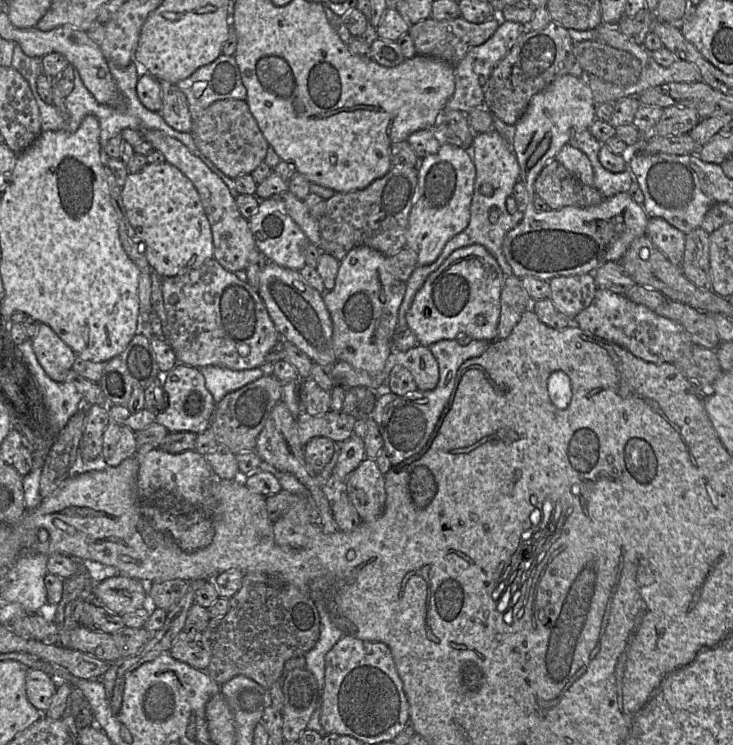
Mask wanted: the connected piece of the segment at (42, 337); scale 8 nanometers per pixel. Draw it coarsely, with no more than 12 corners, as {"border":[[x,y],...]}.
{"border":[[39,324],[32,348],[45,373],[65,382],[76,354]]}

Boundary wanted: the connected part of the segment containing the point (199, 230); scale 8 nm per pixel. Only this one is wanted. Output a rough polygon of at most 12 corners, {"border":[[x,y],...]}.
{"border":[[177,167],[129,173],[122,200],[162,277],[213,258],[199,194]]}

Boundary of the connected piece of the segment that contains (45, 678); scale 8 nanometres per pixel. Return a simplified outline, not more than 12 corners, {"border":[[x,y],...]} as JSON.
{"border":[[28,668],[25,685],[29,702],[45,712],[57,680]]}

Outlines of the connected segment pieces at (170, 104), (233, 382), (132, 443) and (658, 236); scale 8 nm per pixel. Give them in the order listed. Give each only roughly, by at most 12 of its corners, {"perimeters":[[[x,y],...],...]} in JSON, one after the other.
{"perimeters":[[[161,80],[165,122],[191,132],[193,120],[184,93]],[[267,367],[198,369],[216,404],[226,394],[257,380]],[[110,421],[101,462],[117,466],[137,451],[135,432]],[[649,218],[646,236],[675,266],[683,261],[685,234]]]}

